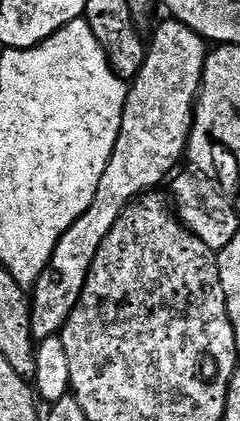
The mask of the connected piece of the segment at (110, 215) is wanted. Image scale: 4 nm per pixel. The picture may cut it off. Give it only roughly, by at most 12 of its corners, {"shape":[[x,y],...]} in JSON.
{"shape":[[165,18],[91,206],[31,289],[58,335],[111,226],[183,160],[205,37]]}

